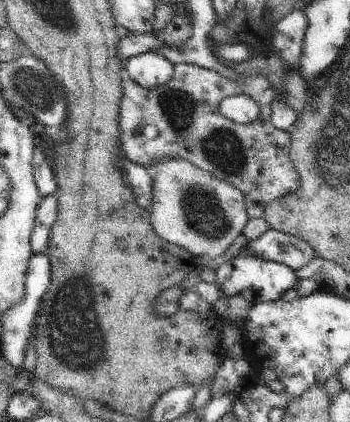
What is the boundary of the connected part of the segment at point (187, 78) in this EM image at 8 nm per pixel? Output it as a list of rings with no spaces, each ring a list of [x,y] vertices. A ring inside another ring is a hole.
[[[174,64],[174,74],[165,84],[145,89],[136,81],[123,81],[121,97],[121,149],[125,155],[149,167],[161,158],[183,158],[203,171],[211,172],[215,177],[224,179],[245,194],[248,217],[261,218],[265,208],[272,201],[294,194],[300,188],[300,173],[290,158],[290,133],[277,129],[271,123],[272,103],[277,95],[276,87],[265,74],[242,75],[238,78],[226,78],[213,69],[195,64]],[[230,95],[250,95],[260,106],[260,114],[255,121],[246,124],[235,122],[220,112],[220,103]]]

